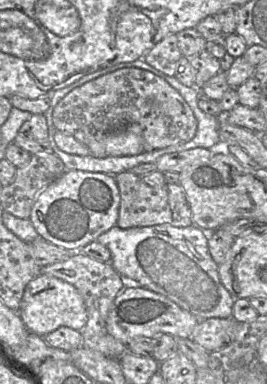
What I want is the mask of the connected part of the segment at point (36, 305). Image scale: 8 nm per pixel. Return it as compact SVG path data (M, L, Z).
M39 274L25 287L18 313L29 332L45 336L60 327L81 331L87 323L84 301L71 284L52 276Z

